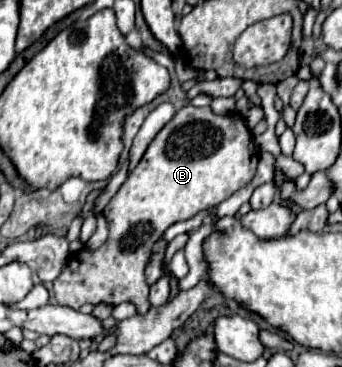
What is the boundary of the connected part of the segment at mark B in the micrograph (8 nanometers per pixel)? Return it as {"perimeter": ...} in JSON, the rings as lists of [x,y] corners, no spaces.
{"perimeter":[[[183,106],[153,138],[141,162],[105,206],[103,212],[109,224],[107,242],[97,250],[85,246],[71,254],[63,274],[53,282],[57,302],[75,310],[85,302],[133,302],[137,312],[145,314],[149,310],[145,264],[149,262],[151,246],[171,224],[193,218],[201,210],[221,204],[233,192],[247,186],[255,176],[257,162],[259,152],[253,134],[239,114],[217,116],[211,108]]]}

